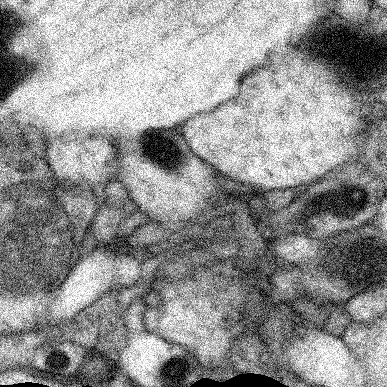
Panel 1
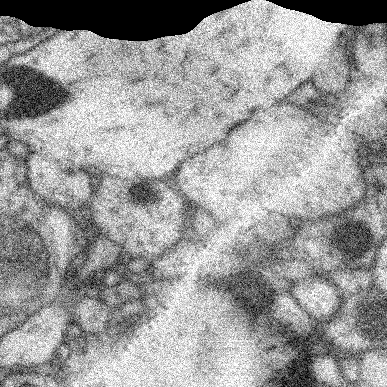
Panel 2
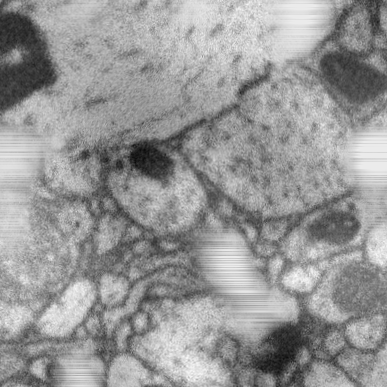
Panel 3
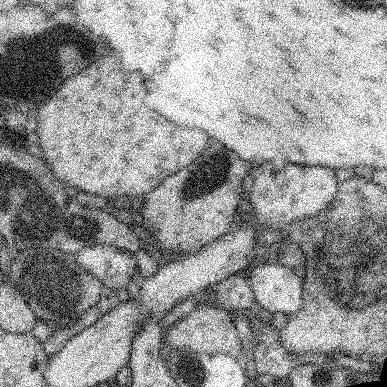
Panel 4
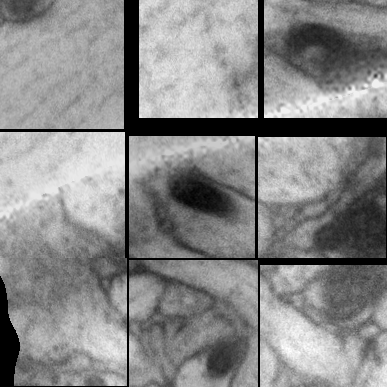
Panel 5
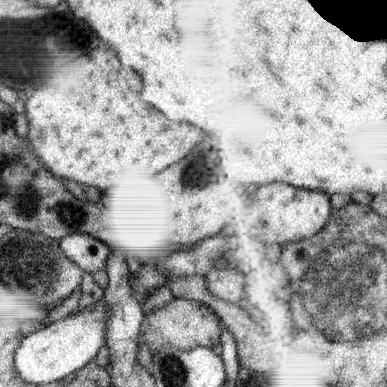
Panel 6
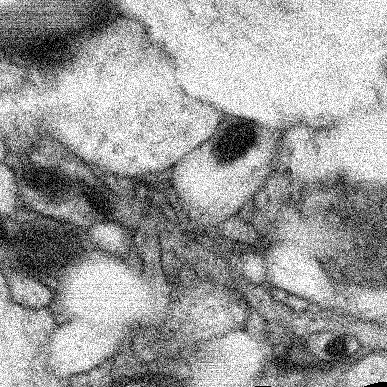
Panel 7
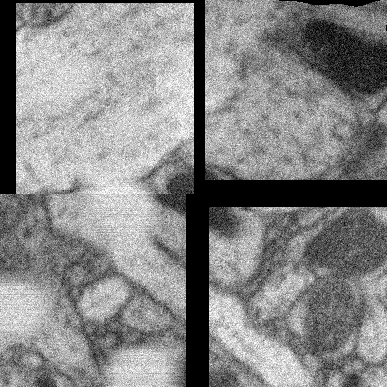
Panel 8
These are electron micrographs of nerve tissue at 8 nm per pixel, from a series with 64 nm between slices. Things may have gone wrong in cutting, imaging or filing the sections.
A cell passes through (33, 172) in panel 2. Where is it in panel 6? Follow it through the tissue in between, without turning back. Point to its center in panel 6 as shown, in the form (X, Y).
(283, 215)

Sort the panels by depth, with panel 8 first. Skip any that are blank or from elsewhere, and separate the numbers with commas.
8, 5, 4, 6, 7, 1, 3, 2

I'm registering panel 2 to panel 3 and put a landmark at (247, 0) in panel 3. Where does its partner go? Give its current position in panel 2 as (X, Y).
(238, 56)

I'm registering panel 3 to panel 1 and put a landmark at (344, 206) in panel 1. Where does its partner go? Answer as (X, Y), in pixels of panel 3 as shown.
(336, 232)

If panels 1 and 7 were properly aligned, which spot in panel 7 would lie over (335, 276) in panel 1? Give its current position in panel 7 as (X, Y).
(60, 264)

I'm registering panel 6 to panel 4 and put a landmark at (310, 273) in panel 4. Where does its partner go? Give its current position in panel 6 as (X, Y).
(299, 300)

